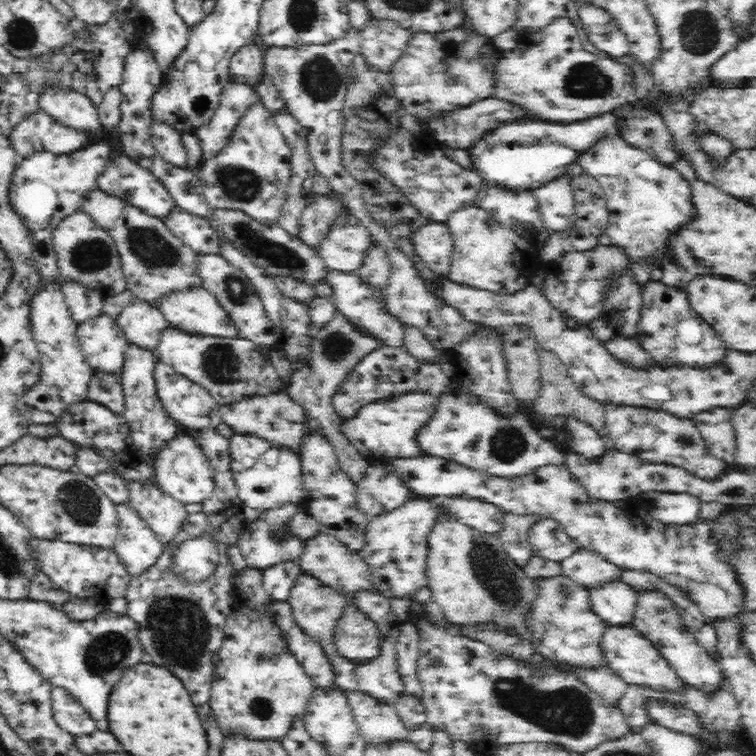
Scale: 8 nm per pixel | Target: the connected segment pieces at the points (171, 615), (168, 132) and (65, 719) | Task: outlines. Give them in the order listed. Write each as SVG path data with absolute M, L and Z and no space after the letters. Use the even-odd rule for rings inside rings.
M212 494L205 498L201 503L201 512L188 513L182 526L177 530L177 533L163 546L163 553L153 562L152 565L142 569L139 573L133 574L131 584L128 588L125 598L127 599L127 614L132 617L138 624L140 624L140 640L143 641L144 650L148 652L147 658L152 658L154 664L172 668L172 672L176 672L176 676L180 676L180 680L184 680L186 688L190 688L190 694L194 696L194 704L196 708L200 708L200 714L206 716L208 710L208 702L210 702L210 690L213 684L213 676L215 669L210 663L210 656L213 652L219 652L222 644L224 644L224 625L227 622L227 616L230 614L233 586L232 580L236 577L237 572L234 570L234 564L230 560L230 554L227 549L230 544L236 546L238 544L240 535L243 534L248 522L242 517L241 512L233 512L228 510L232 506L228 506L225 502L220 502L217 497ZM228 512L233 512L226 522L222 521L222 530L216 532L216 540L220 542L220 562L214 574L205 580L203 583L197 583L192 586L184 586L179 580L175 580L169 573L169 556L170 551L173 550L179 542L197 538L202 532L208 532L215 528L217 518L224 516Z
M151 124L149 132L157 156L174 166L188 167L190 153L179 132L165 124Z
M53 687L51 699L55 719L64 730L79 737L92 734L99 728L91 712L67 689Z

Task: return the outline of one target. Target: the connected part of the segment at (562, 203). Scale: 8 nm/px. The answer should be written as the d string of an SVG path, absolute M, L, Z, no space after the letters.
M564 173L534 190L543 224L552 233L562 233L574 228L579 219L572 178L572 174Z

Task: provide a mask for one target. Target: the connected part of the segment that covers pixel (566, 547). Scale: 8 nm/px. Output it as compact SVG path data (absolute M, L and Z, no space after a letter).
M544 517L534 523L528 532L528 540L533 554L556 562L570 556L579 548L570 533L560 525L560 521L552 517Z

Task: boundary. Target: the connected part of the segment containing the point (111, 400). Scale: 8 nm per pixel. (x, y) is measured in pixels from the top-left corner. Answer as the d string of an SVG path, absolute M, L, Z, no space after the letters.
M96 370L88 388L88 400L102 403L114 412L123 413L125 396L120 376Z

